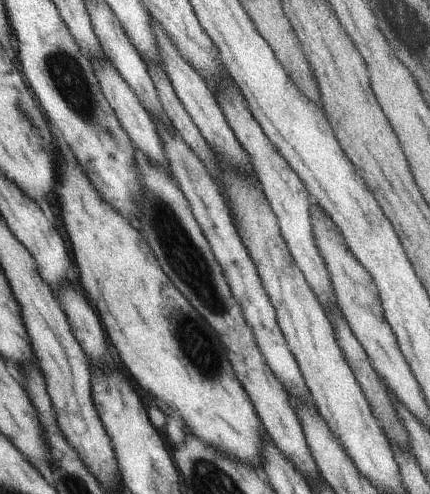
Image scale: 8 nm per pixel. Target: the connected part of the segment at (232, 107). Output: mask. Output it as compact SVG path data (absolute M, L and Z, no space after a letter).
M226 81L221 91L215 92L218 104L226 117L227 123L234 131L240 146L249 156L249 161L253 168L253 174L259 180L262 190L270 203L271 209L277 216L281 235L286 241L288 250L302 271L306 282L323 304L326 312L330 307L336 307L335 292L333 291L329 274L323 258L320 256L318 247L313 235L313 226L309 207L309 192L306 190L300 177L292 170L292 167L284 160L284 157L276 150L270 139L264 134L262 127L256 122L254 115L248 108L247 102L243 97L242 91L232 82Z

